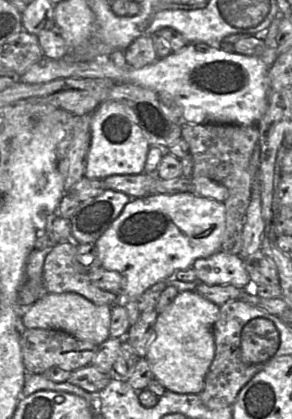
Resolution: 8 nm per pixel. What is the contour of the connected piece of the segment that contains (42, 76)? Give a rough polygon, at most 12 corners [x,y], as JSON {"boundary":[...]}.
{"boundary":[[191,42],[143,68],[44,57],[20,76],[110,78],[172,98],[185,123],[257,125],[269,67]]}

